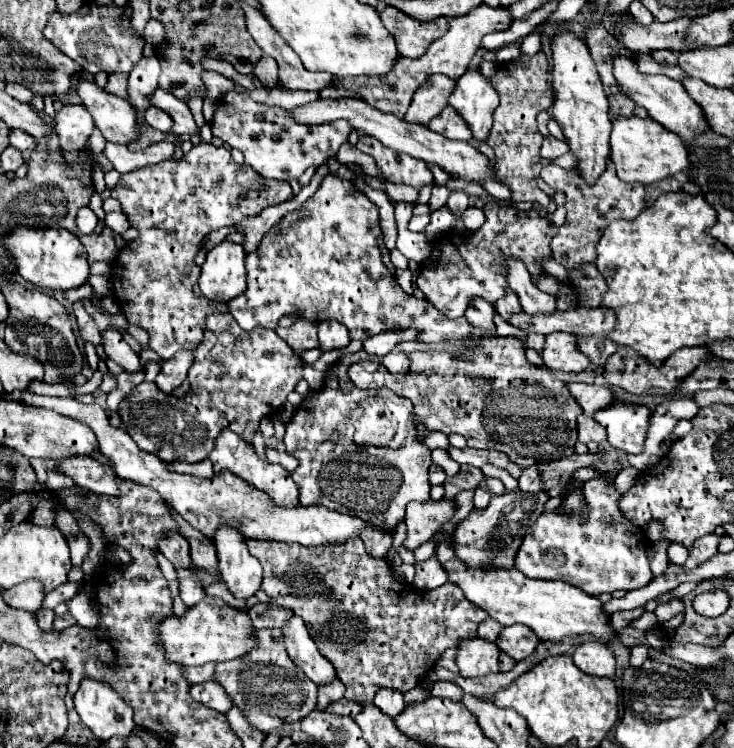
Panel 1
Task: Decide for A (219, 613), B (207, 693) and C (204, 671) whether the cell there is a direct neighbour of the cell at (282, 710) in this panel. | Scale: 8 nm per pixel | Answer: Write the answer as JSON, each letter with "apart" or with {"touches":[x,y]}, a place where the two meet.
{"A":{"touches":[242,655]},"B":{"touches":[226,691]},"C":{"touches":[214,671]}}

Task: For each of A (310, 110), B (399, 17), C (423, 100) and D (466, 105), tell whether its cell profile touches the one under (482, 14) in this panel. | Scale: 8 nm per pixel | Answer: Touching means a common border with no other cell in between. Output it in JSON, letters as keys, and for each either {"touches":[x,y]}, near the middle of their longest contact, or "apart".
{"A":{"touches":[381,110]},"B":{"touches":[429,44]},"C":{"touches":[421,86]},"D":{"touches":[461,74]}}

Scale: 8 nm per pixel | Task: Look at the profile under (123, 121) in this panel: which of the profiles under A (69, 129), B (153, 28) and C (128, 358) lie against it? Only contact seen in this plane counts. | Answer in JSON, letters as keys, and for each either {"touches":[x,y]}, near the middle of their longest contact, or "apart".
{"A":{"touches":[89,112]},"B":"apart","C":"apart"}

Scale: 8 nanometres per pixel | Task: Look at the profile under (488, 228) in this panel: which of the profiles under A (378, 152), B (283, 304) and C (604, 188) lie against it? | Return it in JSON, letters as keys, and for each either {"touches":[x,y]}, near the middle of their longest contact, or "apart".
{"A":"apart","B":{"touches":[441,312]},"C":{"touches":[558,231]}}

